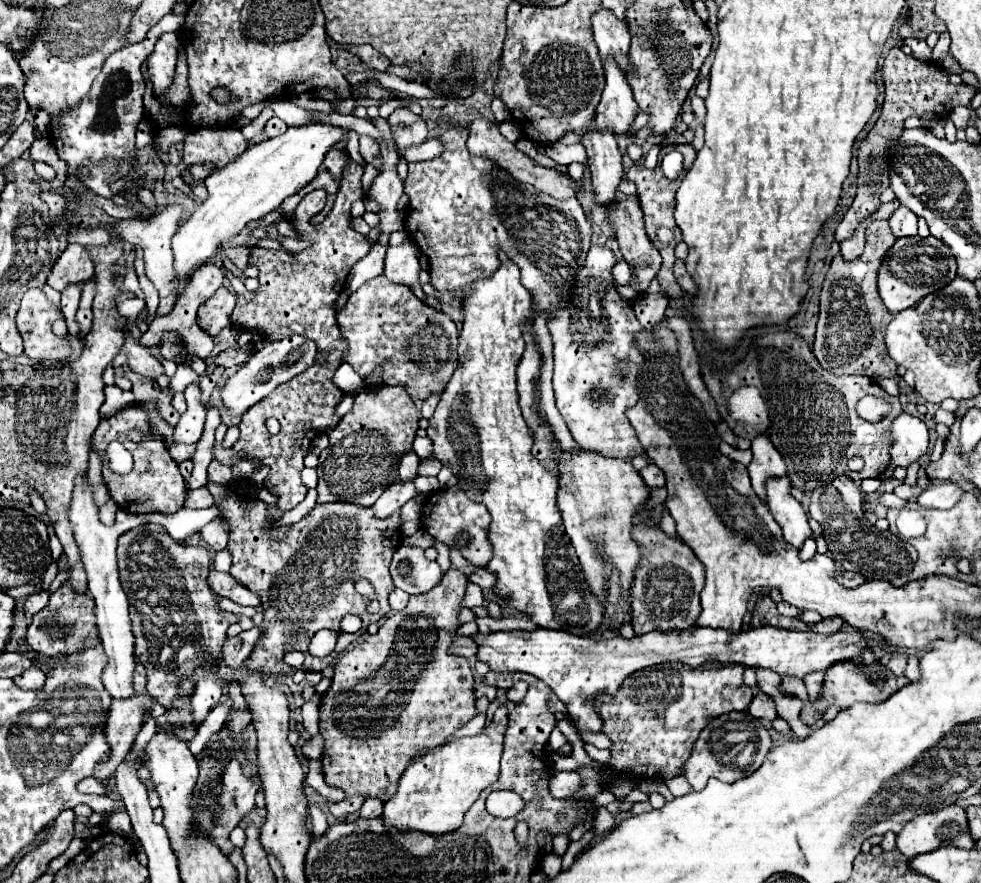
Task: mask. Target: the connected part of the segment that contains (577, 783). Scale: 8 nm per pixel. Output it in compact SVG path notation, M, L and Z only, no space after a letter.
M554 771L550 793L554 797L572 797L584 787L584 779L576 771Z

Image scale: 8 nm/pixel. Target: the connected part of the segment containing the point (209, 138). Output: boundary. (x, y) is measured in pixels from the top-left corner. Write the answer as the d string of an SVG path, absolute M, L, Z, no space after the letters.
M200 129L200 133L188 133L184 139L182 161L192 167L198 163L214 163L216 169L230 165L248 149L248 141L240 129Z

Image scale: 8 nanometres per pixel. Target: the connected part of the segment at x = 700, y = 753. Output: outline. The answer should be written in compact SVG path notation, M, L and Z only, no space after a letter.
M732 711L728 715L716 717L710 725L702 729L700 737L692 745L690 757L684 761L682 775L688 779L694 791L704 789L710 777L732 783L740 777L746 777L748 773L754 773L754 769L758 769L758 765L764 761L770 747L770 733L760 719L752 719L748 713L742 711Z

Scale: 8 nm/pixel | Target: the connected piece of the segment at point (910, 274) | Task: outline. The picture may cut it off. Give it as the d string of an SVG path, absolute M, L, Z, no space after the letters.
M900 237L894 241L894 245L888 249L888 253L882 259L882 265L878 269L878 293L886 305L886 309L894 315L902 309L908 309L916 305L922 297L928 293L934 293L954 281L956 277L956 261L940 239L936 237Z

